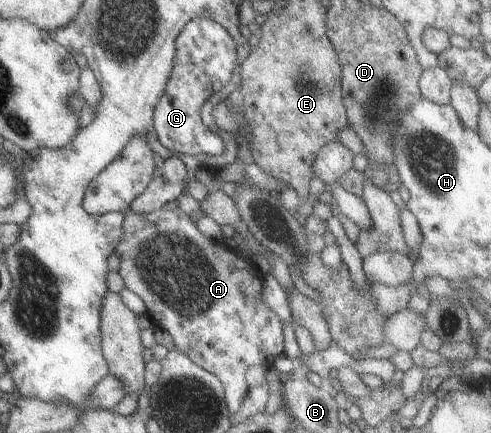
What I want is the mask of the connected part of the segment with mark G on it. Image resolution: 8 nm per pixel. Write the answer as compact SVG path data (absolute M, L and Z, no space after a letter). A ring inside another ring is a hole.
M192 18L175 37L175 54L168 82L154 105L151 121L158 139L174 154L195 155L198 152L220 154L226 142L214 134L200 118L202 105L220 87L223 87L234 70L235 46L228 33L218 24L205 18Z

